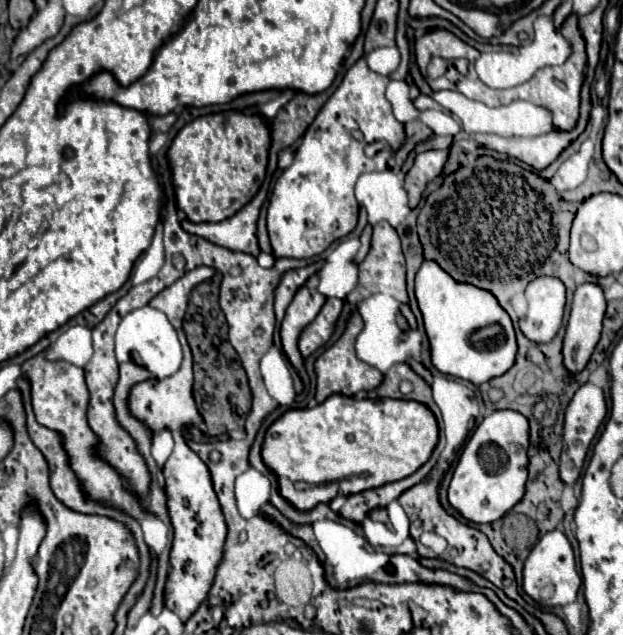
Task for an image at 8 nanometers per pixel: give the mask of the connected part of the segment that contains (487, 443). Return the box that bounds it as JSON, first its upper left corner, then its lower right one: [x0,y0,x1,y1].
[448,410,528,522]

